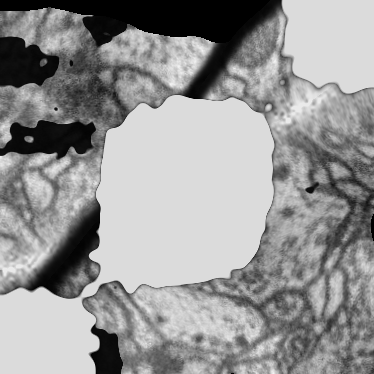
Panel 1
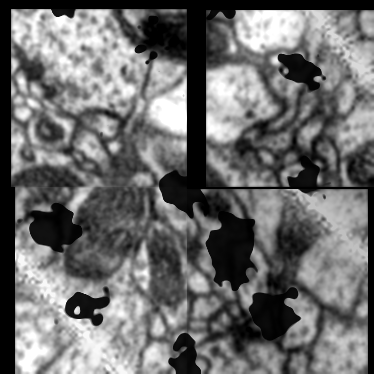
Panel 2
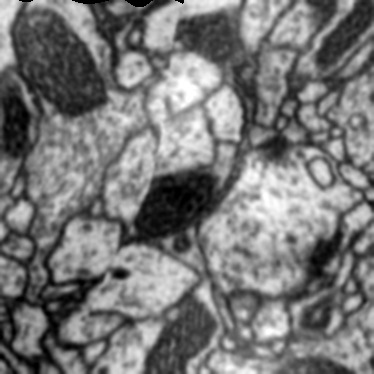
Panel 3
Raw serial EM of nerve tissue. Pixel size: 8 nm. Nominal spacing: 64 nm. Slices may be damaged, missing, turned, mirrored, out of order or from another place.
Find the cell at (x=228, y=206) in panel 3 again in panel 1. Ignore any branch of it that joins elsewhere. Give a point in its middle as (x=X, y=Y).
(x=273, y=235)

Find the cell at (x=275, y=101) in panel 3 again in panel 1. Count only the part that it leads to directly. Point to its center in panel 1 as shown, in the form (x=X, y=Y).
(x=234, y=87)

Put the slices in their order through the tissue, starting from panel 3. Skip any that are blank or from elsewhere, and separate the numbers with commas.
3, 2, 1

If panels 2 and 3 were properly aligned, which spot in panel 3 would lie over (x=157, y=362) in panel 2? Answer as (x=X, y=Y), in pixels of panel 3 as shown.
(x=14, y=214)

